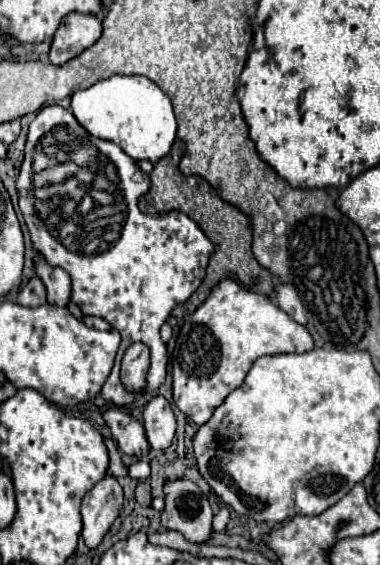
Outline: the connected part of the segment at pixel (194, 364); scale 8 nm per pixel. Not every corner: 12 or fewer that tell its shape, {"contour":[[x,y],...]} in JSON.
{"contour":[[218,282],[182,324],[174,402],[198,426],[266,354],[314,340],[270,298]]}

